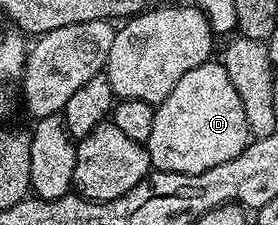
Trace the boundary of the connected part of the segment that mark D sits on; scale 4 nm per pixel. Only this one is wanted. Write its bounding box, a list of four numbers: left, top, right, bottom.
[145,60,248,174]

